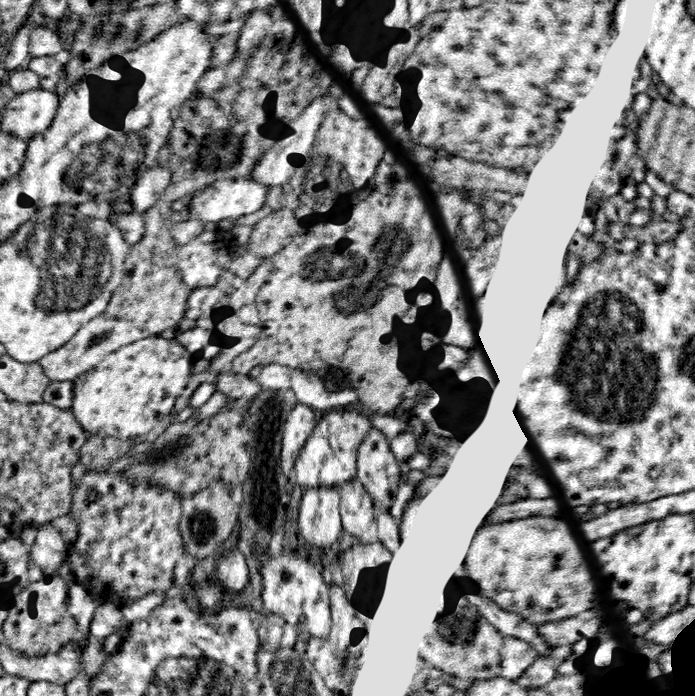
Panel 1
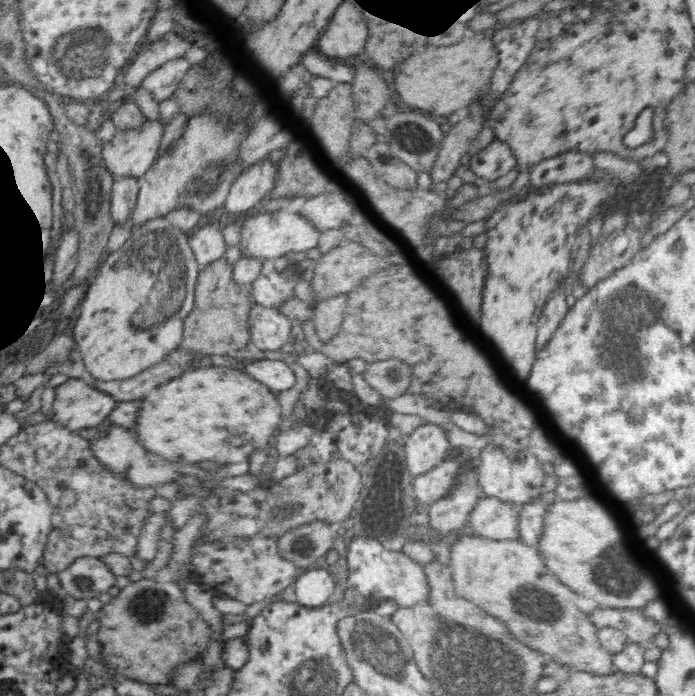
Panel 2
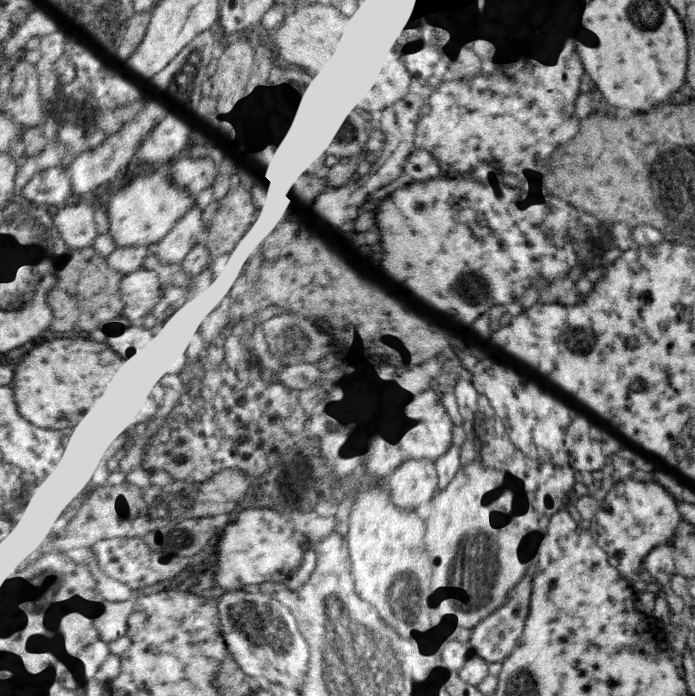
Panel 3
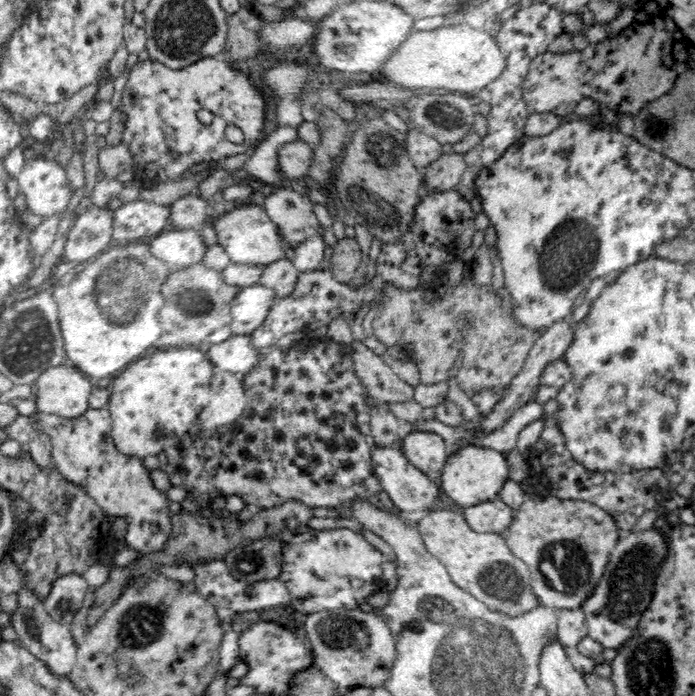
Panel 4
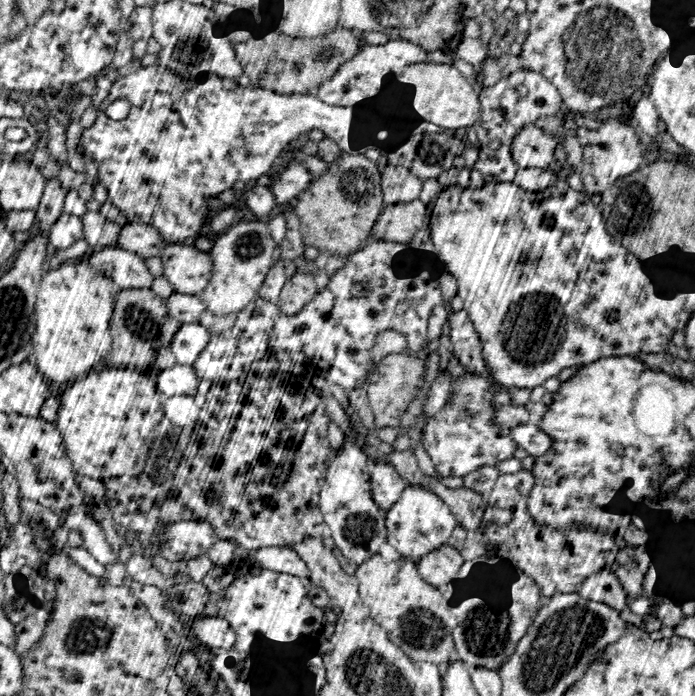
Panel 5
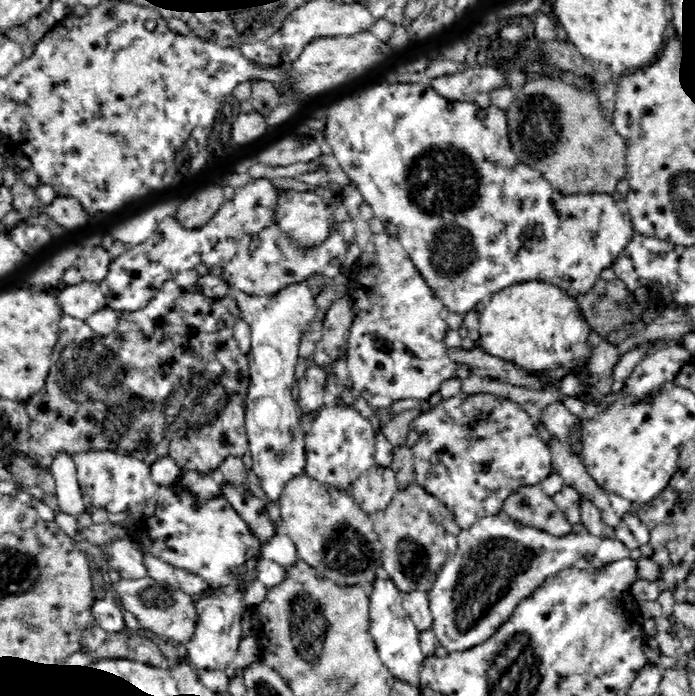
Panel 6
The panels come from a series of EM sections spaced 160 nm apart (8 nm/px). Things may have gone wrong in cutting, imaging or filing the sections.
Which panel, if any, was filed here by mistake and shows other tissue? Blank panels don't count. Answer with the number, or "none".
none

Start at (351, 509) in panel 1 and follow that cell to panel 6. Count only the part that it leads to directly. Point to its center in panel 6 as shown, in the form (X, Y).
(371, 493)

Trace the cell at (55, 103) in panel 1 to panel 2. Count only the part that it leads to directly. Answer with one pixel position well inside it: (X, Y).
(129, 152)

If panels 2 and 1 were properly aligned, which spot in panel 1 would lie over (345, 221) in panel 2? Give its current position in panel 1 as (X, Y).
(270, 188)

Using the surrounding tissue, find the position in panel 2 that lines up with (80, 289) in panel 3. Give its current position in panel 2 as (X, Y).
(203, 308)

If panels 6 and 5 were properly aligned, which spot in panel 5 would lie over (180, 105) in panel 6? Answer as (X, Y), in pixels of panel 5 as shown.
(248, 145)

